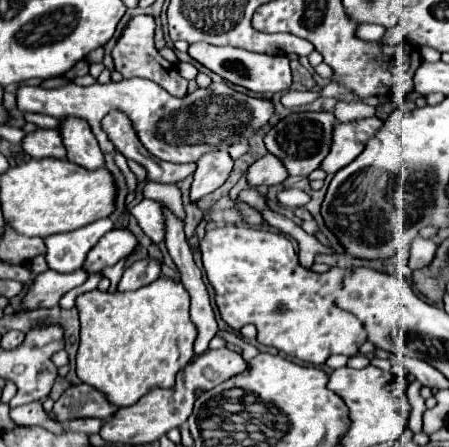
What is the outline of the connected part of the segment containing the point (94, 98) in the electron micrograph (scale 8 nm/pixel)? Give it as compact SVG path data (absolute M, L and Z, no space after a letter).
M130 78L122 82L108 84L92 84L92 86L76 86L66 84L54 90L44 90L38 86L22 86L16 92L18 108L22 112L38 112L48 114L58 120L62 118L82 118L90 124L100 148L104 154L112 152L112 144L106 140L100 120L110 110L126 112L132 122L132 128L144 148L166 162L198 162L202 154L214 150L228 150L232 144L248 142L256 130L268 124L274 116L274 104L266 98L254 98L242 92L232 90L228 84L210 84L210 90L194 90L184 98L170 96L158 84L144 78Z

